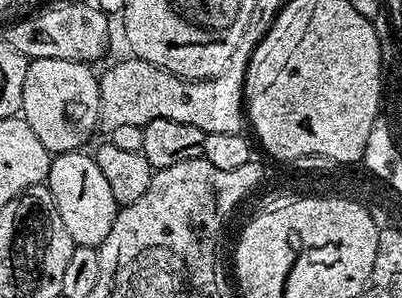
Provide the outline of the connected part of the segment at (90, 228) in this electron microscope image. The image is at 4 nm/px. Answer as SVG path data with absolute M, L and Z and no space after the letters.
M89 151L60 152L51 159L50 173L45 183L52 198L56 202L56 210L60 210L60 218L68 234L72 234L75 245L83 244L89 248L97 248L108 238L108 230L112 230L112 222L116 222L119 205L112 198L112 190L108 181L96 166L93 155Z

